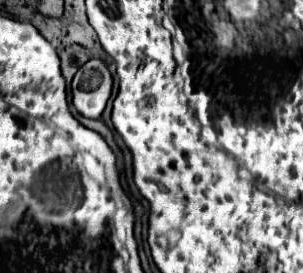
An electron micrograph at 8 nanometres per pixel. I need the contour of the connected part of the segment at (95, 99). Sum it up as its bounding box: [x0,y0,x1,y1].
[71,58,111,118]

